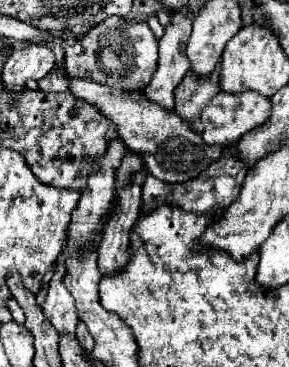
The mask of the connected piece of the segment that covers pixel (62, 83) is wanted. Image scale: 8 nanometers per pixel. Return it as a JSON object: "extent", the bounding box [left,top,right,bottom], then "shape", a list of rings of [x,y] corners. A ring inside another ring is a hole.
{"extent":[39,66,69,92],"shape":[[[57,66],[55,70],[51,70],[51,74],[43,76],[39,80],[39,90],[43,90],[43,92],[65,92],[65,90],[69,90],[67,72],[63,70],[63,66]]]}

